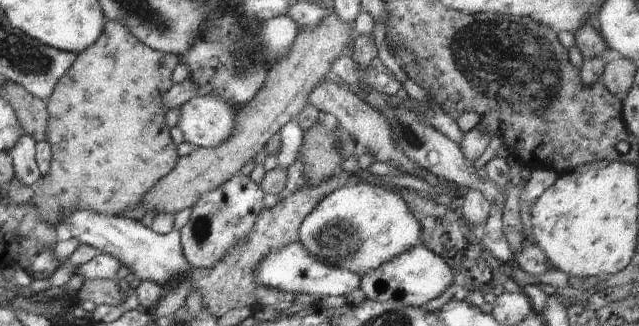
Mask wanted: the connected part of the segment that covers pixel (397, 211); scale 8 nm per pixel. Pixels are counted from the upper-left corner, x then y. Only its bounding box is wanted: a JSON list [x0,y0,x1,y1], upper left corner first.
[299,181,422,276]

